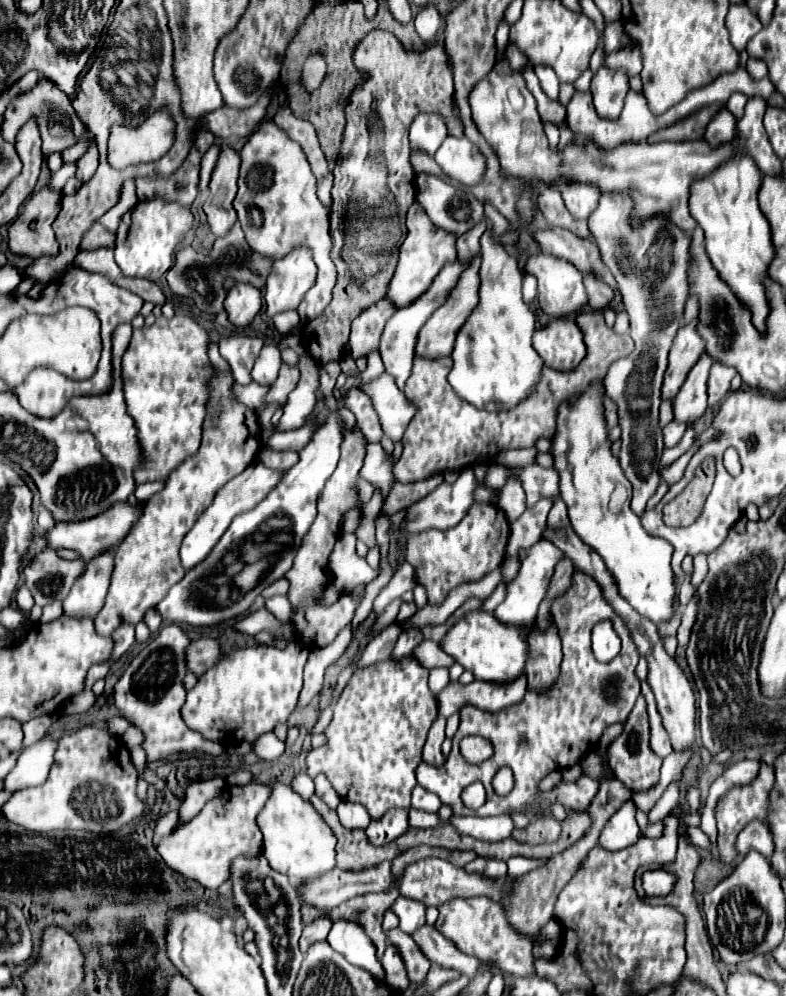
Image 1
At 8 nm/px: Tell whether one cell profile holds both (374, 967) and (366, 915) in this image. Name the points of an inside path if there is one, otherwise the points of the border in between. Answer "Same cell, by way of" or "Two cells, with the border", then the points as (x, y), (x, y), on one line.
Two cells, with the border (333, 921), (344, 919), (361, 924), (366, 934), (376, 945), (377, 955), (380, 958)

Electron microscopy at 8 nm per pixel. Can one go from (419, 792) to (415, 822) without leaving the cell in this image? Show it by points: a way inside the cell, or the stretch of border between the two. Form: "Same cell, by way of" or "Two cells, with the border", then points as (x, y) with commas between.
Two cells, with the border (411, 807), (417, 808), (418, 810), (427, 813), (438, 813)

